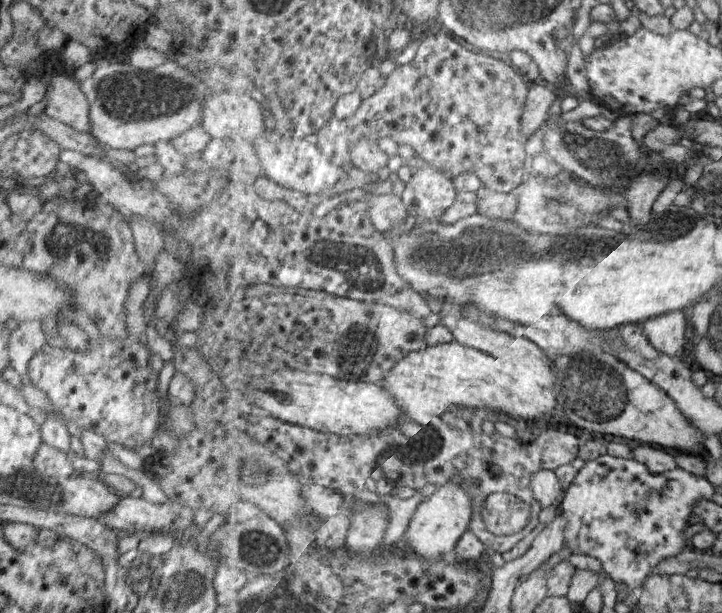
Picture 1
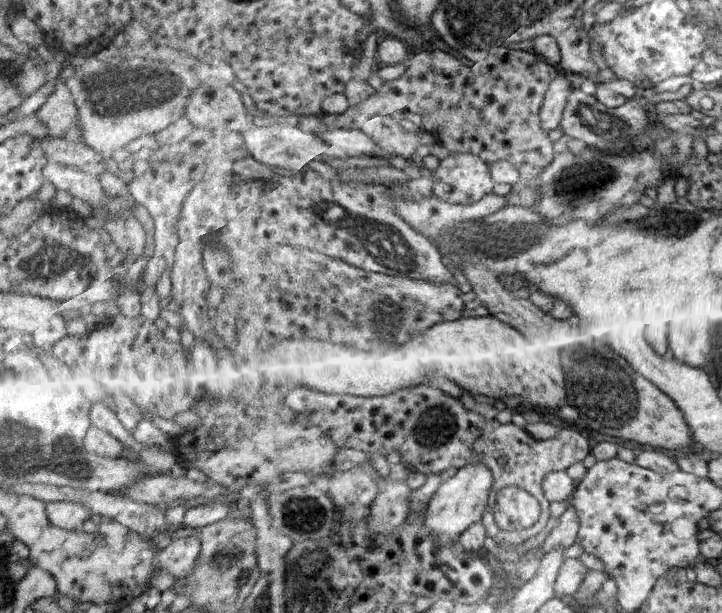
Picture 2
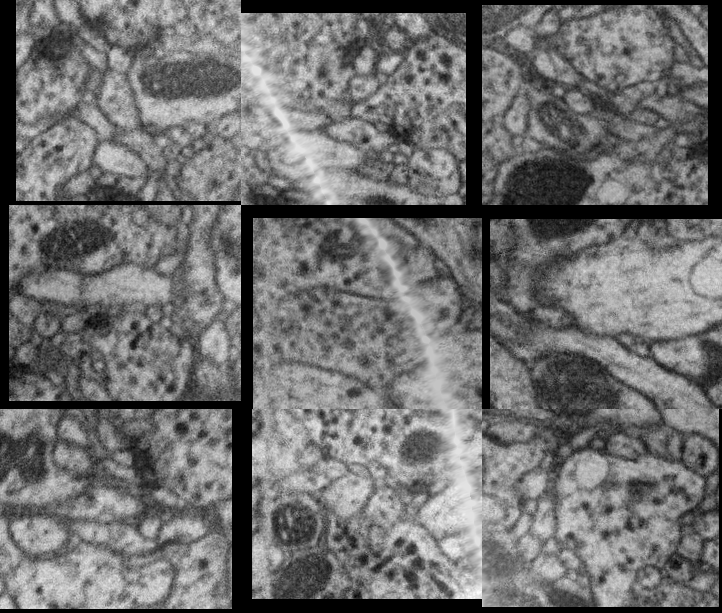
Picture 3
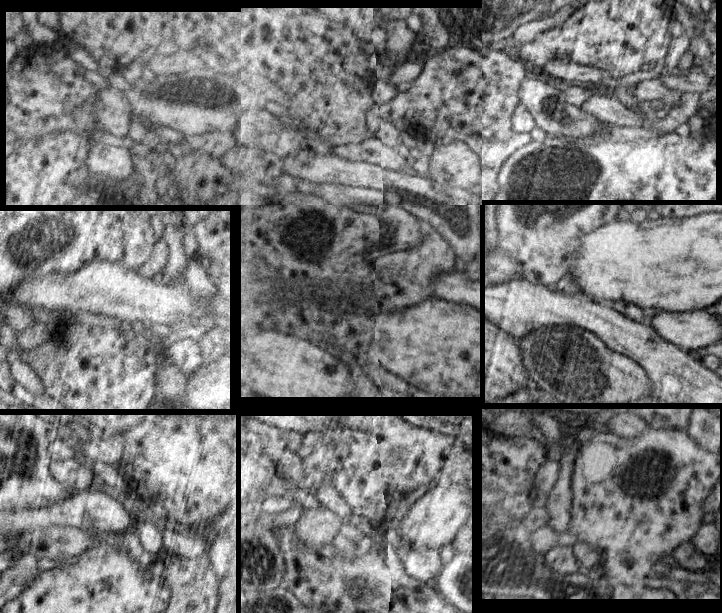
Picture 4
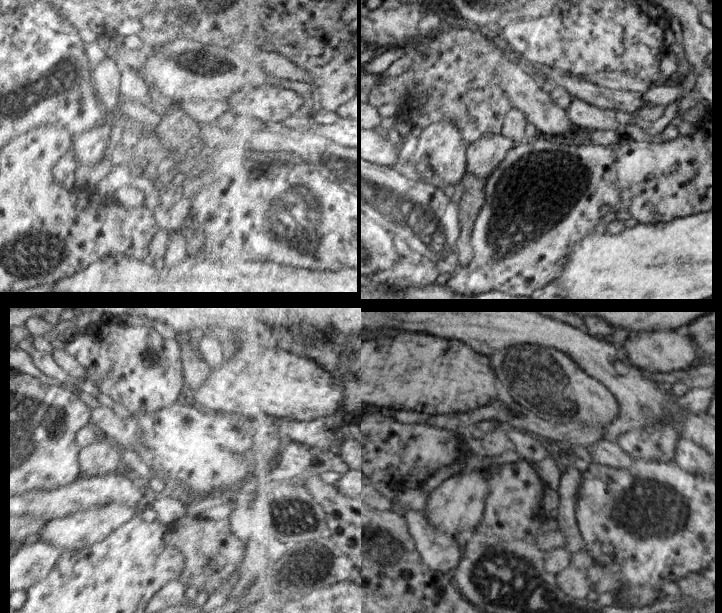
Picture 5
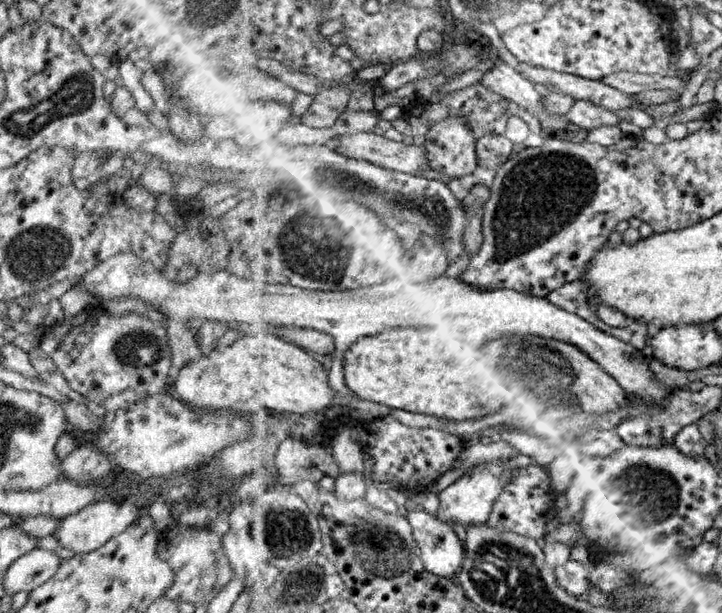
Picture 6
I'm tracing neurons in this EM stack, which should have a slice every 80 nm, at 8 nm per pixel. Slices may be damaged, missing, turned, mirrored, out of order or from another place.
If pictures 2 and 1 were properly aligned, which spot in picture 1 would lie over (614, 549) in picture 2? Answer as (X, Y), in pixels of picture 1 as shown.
(611, 546)

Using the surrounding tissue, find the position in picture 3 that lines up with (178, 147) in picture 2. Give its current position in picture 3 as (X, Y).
(231, 141)

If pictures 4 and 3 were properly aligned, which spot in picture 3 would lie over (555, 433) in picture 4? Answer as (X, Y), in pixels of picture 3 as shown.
(545, 444)

